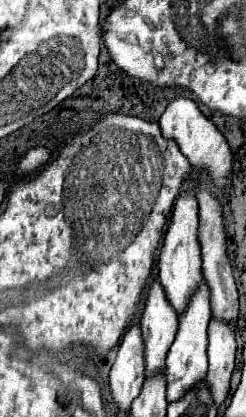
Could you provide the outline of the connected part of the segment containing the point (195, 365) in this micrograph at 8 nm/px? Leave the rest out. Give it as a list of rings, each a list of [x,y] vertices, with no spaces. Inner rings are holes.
[[[205,281],[199,283],[197,291],[189,297],[185,311],[179,315],[179,327],[175,341],[167,355],[167,401],[181,399],[199,379],[207,373],[207,325],[211,319],[211,303],[209,303],[209,285]]]

